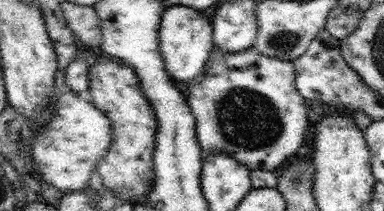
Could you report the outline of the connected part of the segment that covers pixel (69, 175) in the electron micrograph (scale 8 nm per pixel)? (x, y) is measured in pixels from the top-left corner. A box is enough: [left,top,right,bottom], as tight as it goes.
[31,89,112,193]

